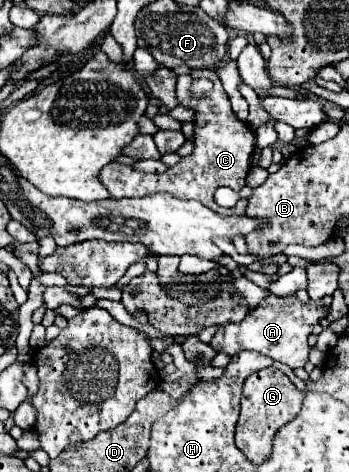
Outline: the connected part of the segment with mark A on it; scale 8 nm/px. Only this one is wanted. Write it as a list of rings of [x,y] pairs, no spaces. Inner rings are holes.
[[[265,296],[257,308],[253,308],[245,320],[241,322],[229,322],[223,324],[215,336],[211,338],[211,346],[215,352],[223,352],[223,354],[237,354],[241,350],[255,350],[261,352],[273,360],[279,360],[283,364],[287,364],[289,368],[303,368],[307,364],[309,358],[309,344],[307,338],[311,334],[311,326],[319,324],[321,318],[325,318],[329,314],[329,306],[323,304],[323,300],[307,300],[301,302],[297,300],[297,296]]]

